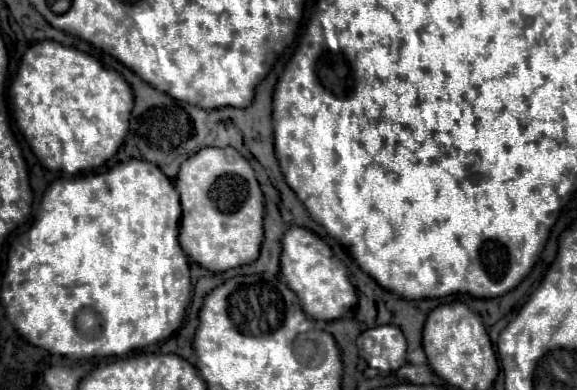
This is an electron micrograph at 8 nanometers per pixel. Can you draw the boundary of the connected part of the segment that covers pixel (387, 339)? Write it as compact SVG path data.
M381 325L367 329L365 333L359 335L357 347L361 357L379 371L397 371L403 367L405 361L405 351L407 343L399 327L393 325Z

